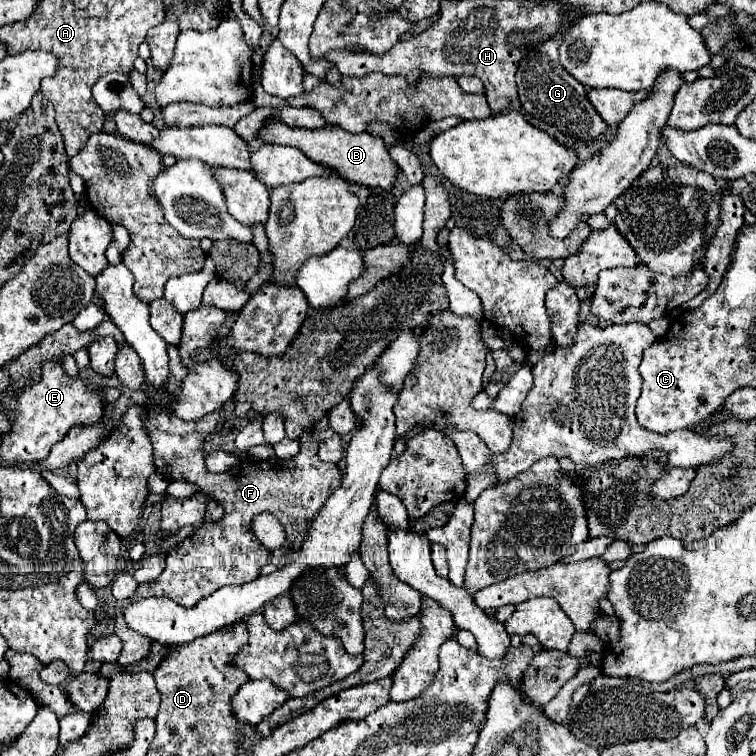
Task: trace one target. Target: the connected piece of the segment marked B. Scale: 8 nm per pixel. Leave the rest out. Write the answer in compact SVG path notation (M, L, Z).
M276 118L276 120L266 120L264 122L264 126L258 130L258 138L262 142L266 142L266 144L288 144L288 146L300 148L310 160L338 172L348 182L390 190L390 186L396 180L398 166L388 156L386 146L382 144L380 138L374 138L374 136L370 136L366 132L352 134L348 130L334 128L334 126L326 126L326 128L320 128L320 130L290 128L288 124L278 122L278 118Z

